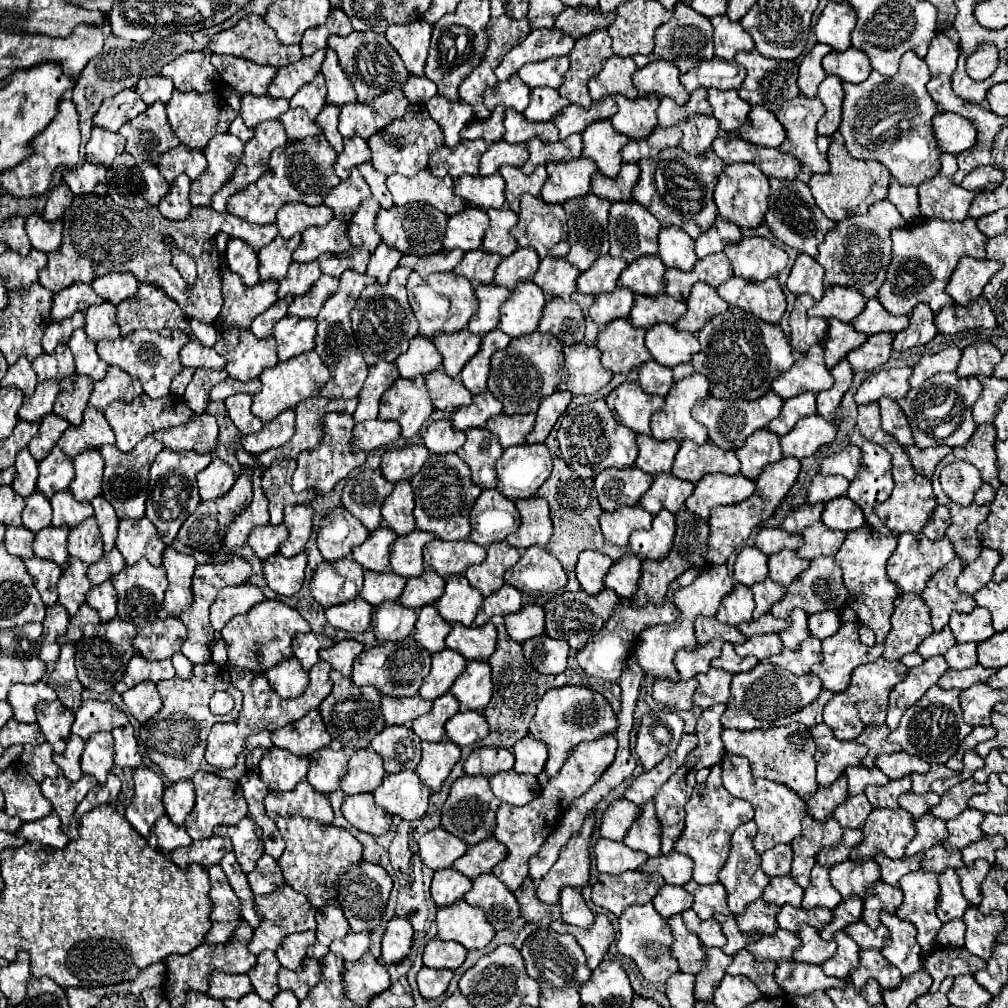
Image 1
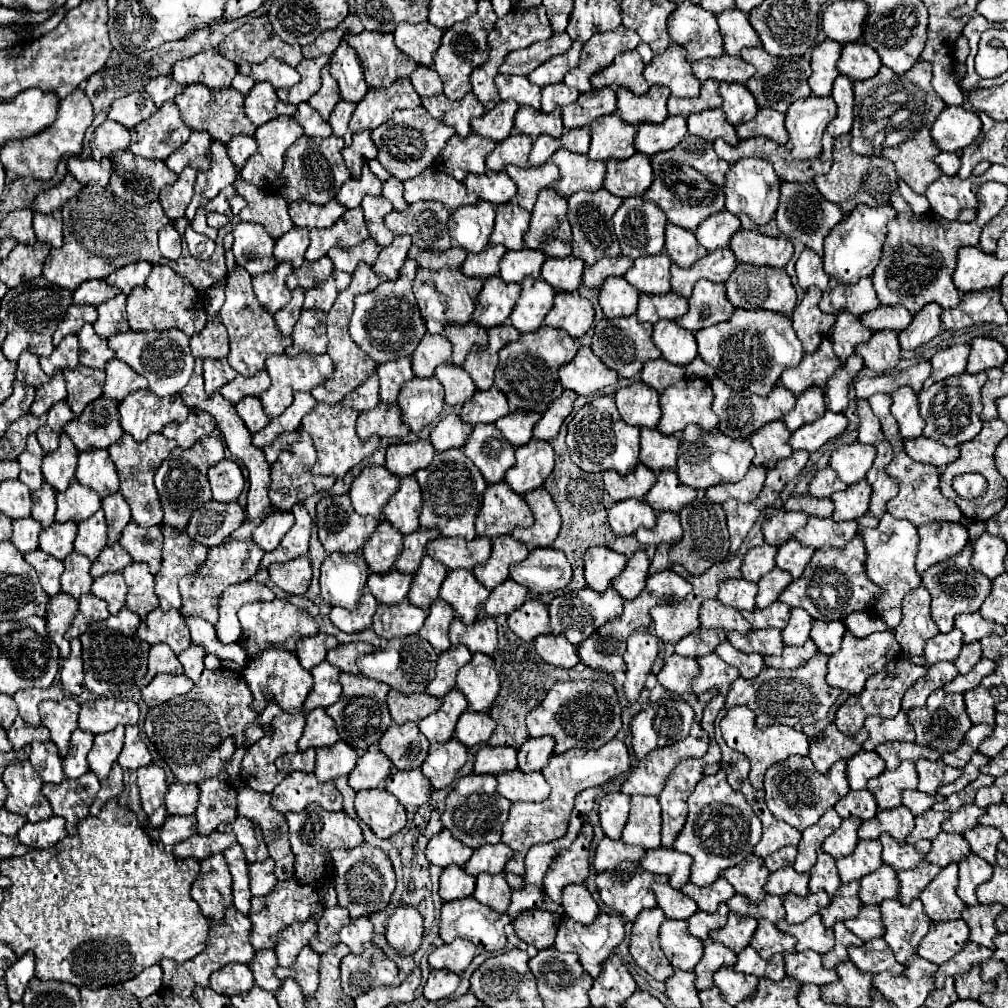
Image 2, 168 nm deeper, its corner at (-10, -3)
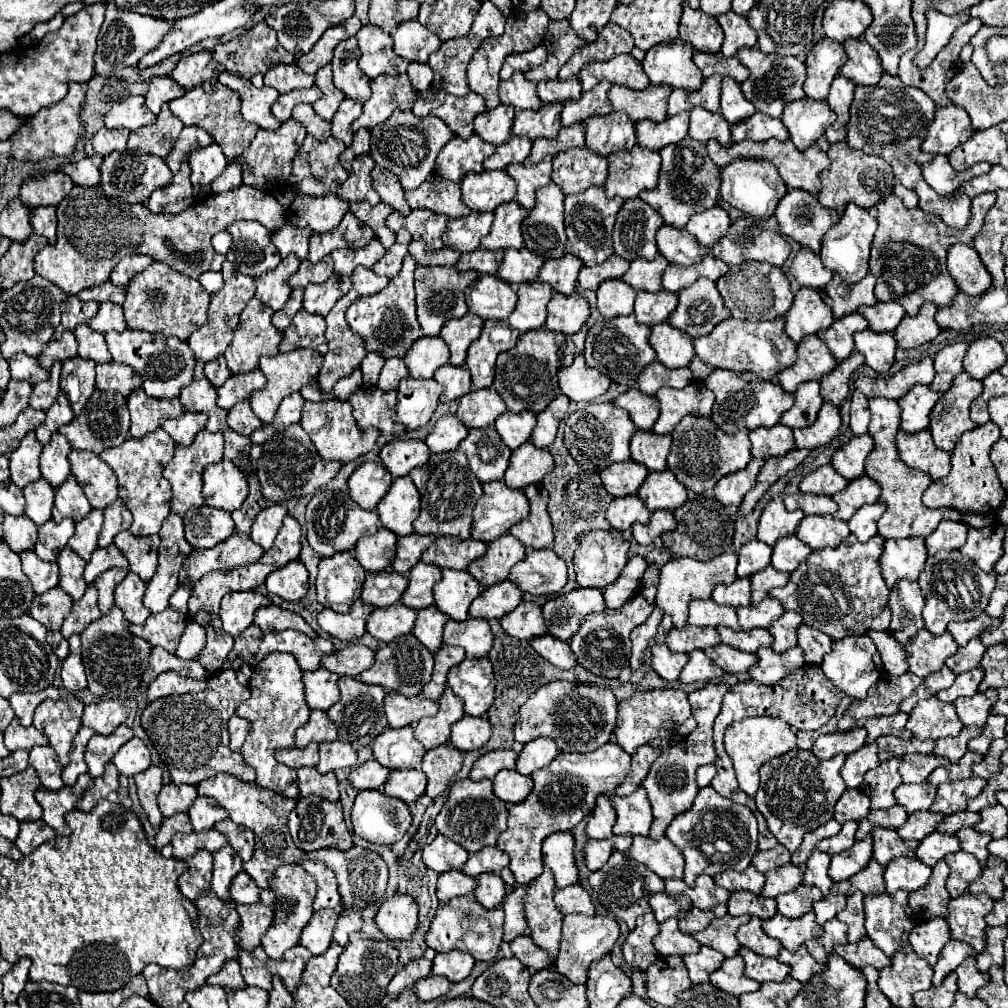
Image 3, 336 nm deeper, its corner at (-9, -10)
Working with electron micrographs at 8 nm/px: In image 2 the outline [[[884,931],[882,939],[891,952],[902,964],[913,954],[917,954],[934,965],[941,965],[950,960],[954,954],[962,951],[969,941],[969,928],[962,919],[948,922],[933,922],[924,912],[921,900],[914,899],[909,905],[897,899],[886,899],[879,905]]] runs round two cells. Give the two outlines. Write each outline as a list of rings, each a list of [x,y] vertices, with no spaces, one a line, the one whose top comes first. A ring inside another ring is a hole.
[[[886,899],[879,905],[884,931],[882,939],[902,964],[917,954],[922,938],[929,932],[933,921],[924,912],[921,900],[909,905],[897,899]]]
[[[962,919],[930,923],[929,932],[918,946],[918,955],[941,965],[962,951],[969,941],[969,928]]]

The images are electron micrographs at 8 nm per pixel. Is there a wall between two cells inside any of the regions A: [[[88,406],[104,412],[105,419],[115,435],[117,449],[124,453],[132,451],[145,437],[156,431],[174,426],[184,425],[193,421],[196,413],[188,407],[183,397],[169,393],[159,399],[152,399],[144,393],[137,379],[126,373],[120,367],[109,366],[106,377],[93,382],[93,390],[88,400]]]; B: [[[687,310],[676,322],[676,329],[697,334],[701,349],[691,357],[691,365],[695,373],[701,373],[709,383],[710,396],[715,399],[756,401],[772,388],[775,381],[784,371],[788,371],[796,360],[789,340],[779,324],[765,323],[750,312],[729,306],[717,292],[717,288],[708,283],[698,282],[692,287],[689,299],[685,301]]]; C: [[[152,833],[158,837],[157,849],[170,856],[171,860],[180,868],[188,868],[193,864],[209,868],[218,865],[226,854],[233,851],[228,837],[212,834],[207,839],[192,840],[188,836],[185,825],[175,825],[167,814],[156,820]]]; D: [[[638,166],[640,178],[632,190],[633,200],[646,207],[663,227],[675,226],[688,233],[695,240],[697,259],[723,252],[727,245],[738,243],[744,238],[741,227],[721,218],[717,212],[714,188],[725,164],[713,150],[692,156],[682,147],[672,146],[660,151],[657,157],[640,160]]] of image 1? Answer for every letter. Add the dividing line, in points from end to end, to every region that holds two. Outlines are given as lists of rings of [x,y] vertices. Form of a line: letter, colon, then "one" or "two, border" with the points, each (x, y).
A: two, border (143, 392), (130, 402), (116, 400), (104, 411)
B: two, border (729, 308), (713, 316), (697, 333)
C: two, border (193, 840), (187, 846), (179, 846), (170, 855)
D: two, border (719, 217), (707, 229), (695, 240)

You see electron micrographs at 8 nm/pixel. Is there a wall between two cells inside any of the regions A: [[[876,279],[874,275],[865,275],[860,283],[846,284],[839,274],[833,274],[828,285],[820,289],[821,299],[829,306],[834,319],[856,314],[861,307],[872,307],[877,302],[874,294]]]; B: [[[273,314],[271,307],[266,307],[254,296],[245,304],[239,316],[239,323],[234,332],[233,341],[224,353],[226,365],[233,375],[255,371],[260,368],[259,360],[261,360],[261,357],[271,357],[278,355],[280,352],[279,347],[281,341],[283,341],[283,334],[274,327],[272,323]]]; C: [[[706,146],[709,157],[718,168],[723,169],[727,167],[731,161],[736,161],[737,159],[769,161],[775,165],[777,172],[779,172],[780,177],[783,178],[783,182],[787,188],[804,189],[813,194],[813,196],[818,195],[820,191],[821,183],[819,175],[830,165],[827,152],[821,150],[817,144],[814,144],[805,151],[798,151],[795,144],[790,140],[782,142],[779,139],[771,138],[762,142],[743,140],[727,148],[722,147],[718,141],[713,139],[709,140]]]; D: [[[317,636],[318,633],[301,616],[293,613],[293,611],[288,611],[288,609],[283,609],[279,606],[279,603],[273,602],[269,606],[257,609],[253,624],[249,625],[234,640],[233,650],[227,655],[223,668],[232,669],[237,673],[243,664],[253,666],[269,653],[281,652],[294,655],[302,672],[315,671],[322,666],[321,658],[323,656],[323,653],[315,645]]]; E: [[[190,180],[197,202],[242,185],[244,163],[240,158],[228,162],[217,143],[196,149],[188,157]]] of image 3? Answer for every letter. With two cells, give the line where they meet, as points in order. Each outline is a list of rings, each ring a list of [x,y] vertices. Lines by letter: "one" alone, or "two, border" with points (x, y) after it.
A: one
B: one
C: one
D: two, border (251, 624), (265, 632), (285, 628), (296, 629), (314, 640)
E: two, border (228, 162), (220, 175), (211, 184), (212, 193)

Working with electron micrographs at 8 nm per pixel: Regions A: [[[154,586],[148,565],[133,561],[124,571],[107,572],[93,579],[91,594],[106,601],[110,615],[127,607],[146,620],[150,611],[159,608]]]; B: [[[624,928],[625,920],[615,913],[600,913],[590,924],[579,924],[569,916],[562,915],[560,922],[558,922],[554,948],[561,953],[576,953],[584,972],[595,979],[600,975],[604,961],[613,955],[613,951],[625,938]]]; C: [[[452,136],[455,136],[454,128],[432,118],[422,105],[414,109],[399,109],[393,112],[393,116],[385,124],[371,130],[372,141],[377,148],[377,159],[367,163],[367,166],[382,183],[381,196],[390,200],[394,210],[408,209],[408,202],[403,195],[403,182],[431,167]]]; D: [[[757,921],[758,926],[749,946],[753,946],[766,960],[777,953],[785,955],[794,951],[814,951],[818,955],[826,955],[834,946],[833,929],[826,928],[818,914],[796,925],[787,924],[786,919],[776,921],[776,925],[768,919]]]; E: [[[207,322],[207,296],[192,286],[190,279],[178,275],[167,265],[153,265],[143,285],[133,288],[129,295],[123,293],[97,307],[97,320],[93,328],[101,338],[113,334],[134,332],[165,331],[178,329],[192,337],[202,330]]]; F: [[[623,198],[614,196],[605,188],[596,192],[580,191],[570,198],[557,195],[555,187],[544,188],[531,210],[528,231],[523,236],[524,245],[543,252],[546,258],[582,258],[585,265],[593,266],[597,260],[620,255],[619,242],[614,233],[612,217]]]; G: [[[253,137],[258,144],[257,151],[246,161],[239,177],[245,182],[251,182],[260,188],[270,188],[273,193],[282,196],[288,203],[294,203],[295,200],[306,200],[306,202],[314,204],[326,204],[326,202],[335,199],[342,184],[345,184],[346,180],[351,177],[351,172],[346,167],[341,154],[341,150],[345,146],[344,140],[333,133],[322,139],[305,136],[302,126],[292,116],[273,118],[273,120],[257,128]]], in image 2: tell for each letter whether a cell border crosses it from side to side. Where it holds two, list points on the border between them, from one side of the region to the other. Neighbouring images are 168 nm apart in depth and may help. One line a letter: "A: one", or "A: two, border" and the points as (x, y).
A: two, border (123, 571), (122, 575), (127, 587), (125, 593), (126, 606)
B: one
C: two, border (377, 159), (383, 167), (402, 183)
D: two, border (774, 925), (794, 938), (795, 950)
E: two, border (127, 295), (124, 306), (130, 329)
F: two, border (567, 198), (566, 217), (571, 232), (571, 255)
G: two, border (303, 135), (284, 153), (281, 172), (270, 187)

